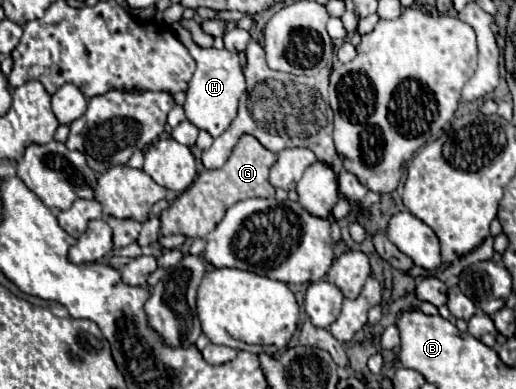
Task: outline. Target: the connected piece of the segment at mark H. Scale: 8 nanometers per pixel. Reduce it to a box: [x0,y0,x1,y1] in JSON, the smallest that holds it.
[171,22,246,138]

